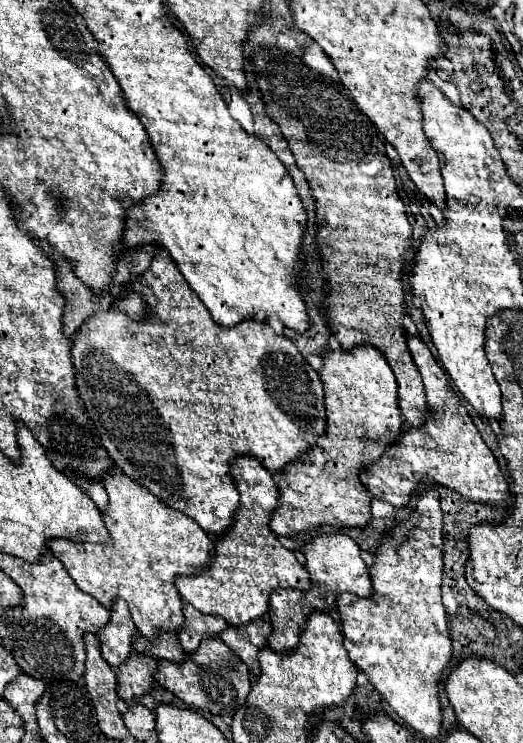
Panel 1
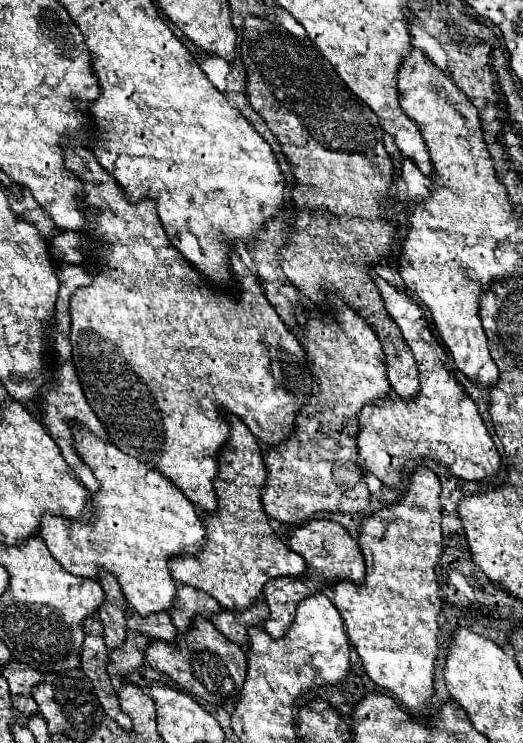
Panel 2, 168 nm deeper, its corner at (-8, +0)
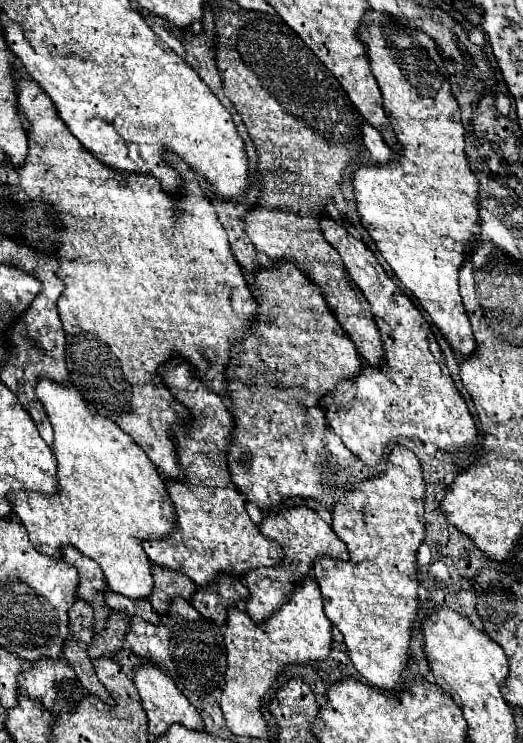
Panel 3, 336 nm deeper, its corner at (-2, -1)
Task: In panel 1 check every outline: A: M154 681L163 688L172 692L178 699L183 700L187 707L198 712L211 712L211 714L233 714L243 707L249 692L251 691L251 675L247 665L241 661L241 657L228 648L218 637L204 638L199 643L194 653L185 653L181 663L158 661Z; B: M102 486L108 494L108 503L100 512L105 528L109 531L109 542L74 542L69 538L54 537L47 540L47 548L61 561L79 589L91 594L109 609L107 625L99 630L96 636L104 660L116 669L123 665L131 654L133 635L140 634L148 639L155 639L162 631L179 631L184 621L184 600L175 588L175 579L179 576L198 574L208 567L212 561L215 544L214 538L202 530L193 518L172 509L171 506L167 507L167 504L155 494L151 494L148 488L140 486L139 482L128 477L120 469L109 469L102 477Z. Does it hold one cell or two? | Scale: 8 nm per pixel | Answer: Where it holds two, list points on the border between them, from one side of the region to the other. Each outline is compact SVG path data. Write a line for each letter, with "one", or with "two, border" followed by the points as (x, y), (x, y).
A: one
B: two, border (110, 609), (111, 603), (118, 596), (121, 597), (128, 608), (138, 633)

